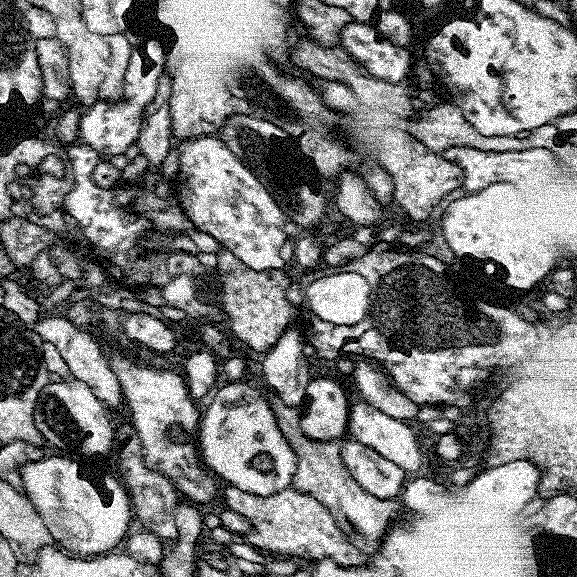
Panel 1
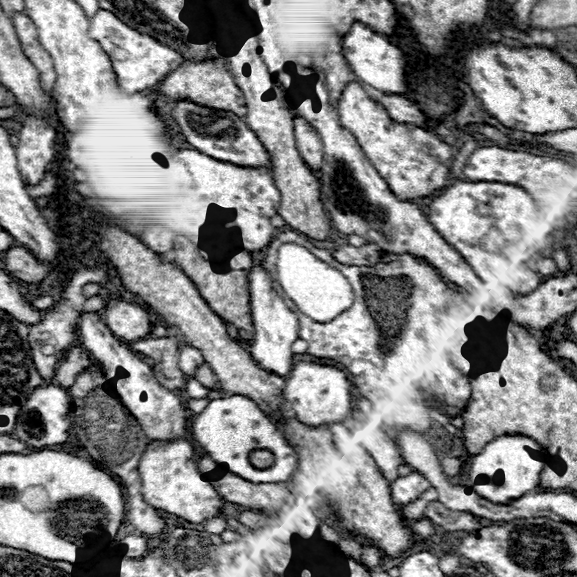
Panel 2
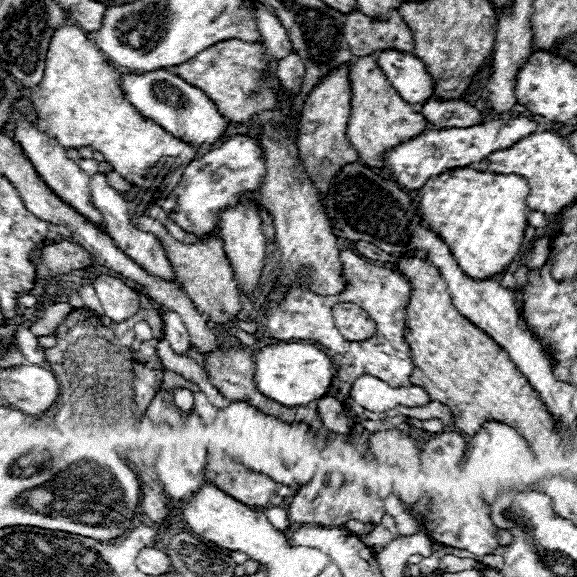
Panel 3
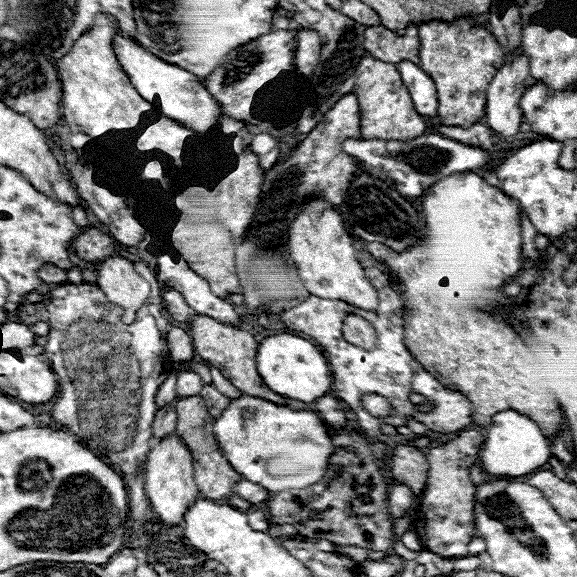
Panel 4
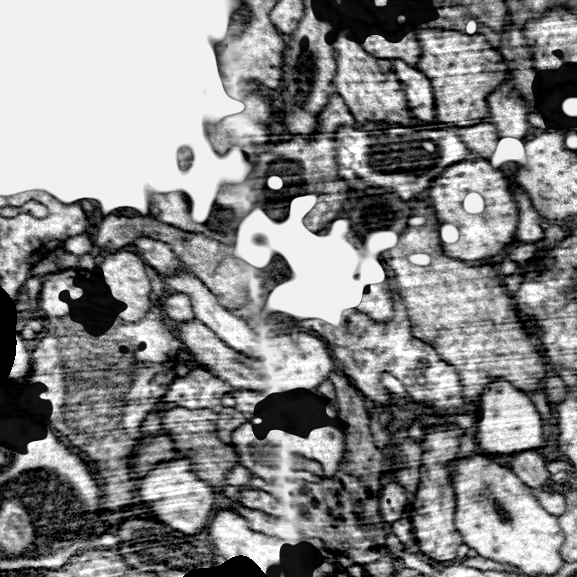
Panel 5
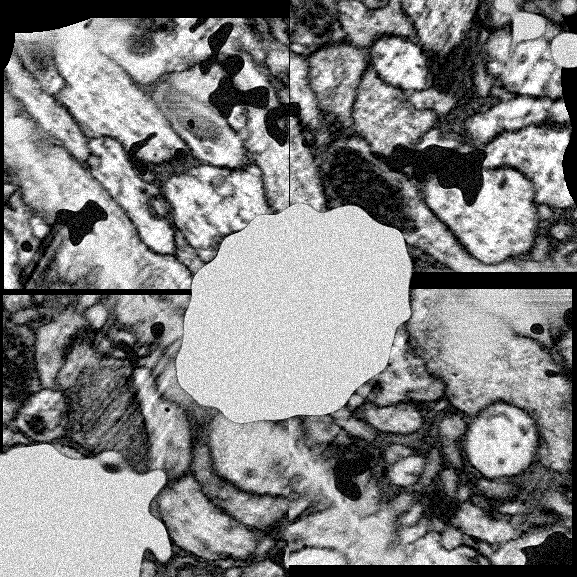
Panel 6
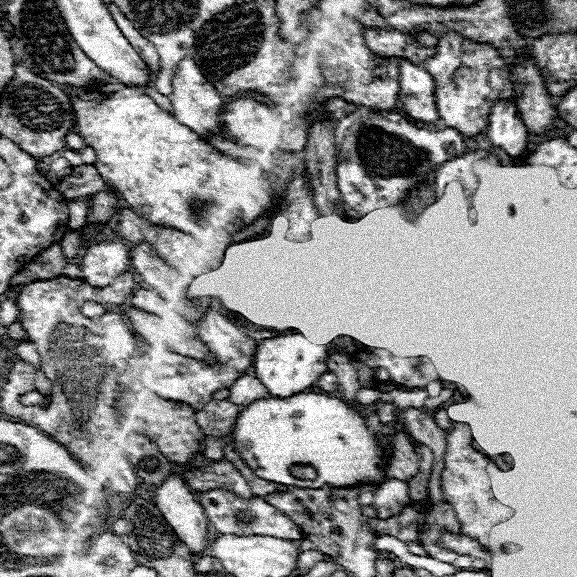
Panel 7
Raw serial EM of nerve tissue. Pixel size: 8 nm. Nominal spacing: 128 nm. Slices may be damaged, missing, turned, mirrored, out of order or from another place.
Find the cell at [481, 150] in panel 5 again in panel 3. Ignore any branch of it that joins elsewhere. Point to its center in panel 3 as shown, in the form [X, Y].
[454, 114]

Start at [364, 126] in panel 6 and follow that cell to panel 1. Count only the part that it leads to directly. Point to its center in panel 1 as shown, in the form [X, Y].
[421, 181]

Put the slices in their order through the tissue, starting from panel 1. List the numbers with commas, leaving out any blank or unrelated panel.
1, 2, 6, 3, 4, 5, 7

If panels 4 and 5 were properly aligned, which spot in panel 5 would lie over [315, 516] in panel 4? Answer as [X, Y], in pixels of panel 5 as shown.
[317, 508]

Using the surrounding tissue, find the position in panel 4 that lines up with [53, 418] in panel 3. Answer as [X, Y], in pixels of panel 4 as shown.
[66, 423]

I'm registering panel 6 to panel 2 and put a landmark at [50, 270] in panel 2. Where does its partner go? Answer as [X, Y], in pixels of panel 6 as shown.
[76, 272]

